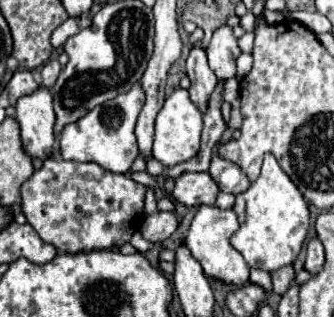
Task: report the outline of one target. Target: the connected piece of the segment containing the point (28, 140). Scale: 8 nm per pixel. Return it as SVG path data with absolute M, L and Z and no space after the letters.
M39 87L35 93L25 95L17 101L17 123L21 127L23 151L29 157L37 157L41 161L49 159L53 153L57 137L53 133L55 113L53 113L53 97L49 89Z

